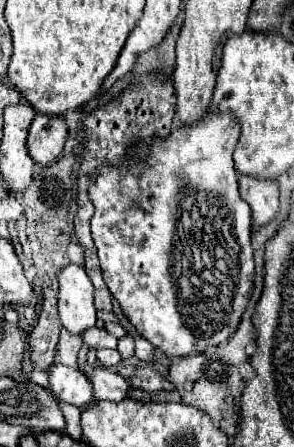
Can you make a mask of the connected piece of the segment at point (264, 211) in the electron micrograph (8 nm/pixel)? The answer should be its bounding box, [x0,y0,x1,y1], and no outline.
[240,175,278,227]

